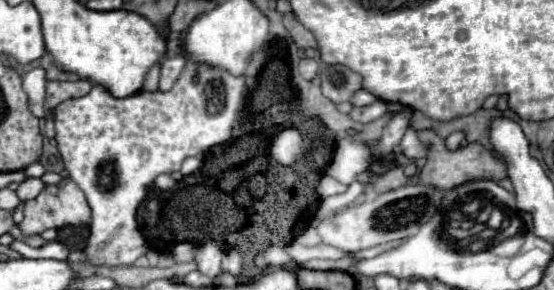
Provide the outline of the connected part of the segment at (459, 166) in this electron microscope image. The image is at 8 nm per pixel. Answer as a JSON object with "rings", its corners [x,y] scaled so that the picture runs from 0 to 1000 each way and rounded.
{"rings":[[[794,476],[780,483],[780,517],[773,531],[773,559],[765,586],[758,593],[758,634],[780,641],[791,655],[812,655],[834,628],[845,628],[848,614],[892,614],[903,621],[913,607],[910,559],[892,538],[888,517],[877,517],[870,497],[845,497],[830,517],[809,517]]]}

